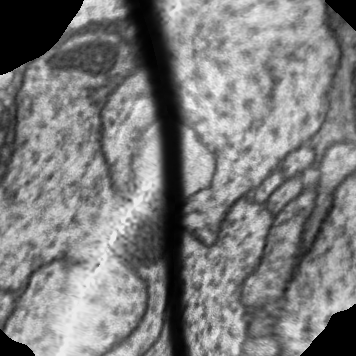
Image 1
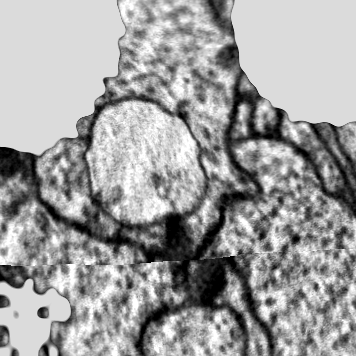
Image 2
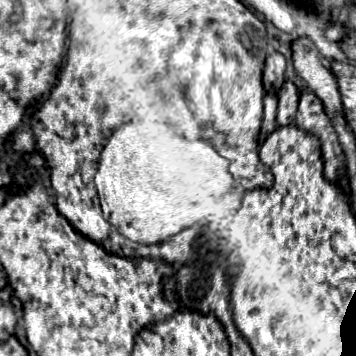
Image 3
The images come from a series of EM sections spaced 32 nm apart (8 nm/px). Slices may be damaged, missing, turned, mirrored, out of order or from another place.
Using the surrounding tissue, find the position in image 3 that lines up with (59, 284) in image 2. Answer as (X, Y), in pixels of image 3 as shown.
(43, 291)

